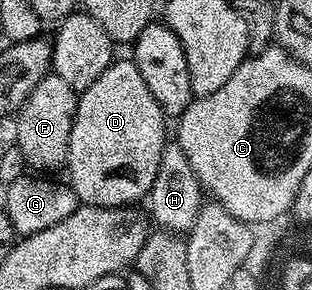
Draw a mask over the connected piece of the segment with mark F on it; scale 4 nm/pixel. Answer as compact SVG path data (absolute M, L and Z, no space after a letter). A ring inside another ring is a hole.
M54 72L46 74L36 87L32 87L32 95L18 110L16 120L18 120L18 138L16 144L20 151L24 151L24 159L31 170L41 171L50 175L53 169L67 168L68 143L72 135L72 123L76 115L79 94L60 75Z

